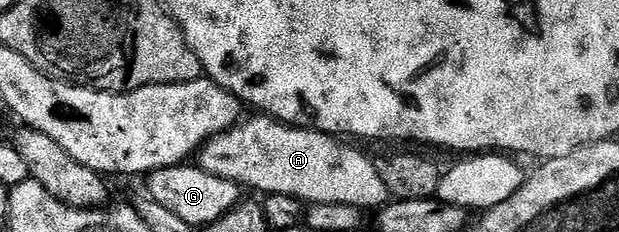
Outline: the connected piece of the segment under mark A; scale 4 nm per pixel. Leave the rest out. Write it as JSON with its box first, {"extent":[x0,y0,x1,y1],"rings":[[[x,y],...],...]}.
{"extent":[195,116,390,212],"rings":[[[256,116],[210,139],[200,147],[195,155],[195,165],[219,178],[236,183],[241,188],[249,186],[252,190],[261,190],[261,195],[285,194],[300,199],[304,204],[354,204],[365,212],[375,211],[390,201],[386,184],[378,176],[378,168],[373,159],[368,159],[360,150],[352,146],[340,146],[339,137],[324,134],[321,130],[293,128],[283,122],[277,122],[271,116]]]}

